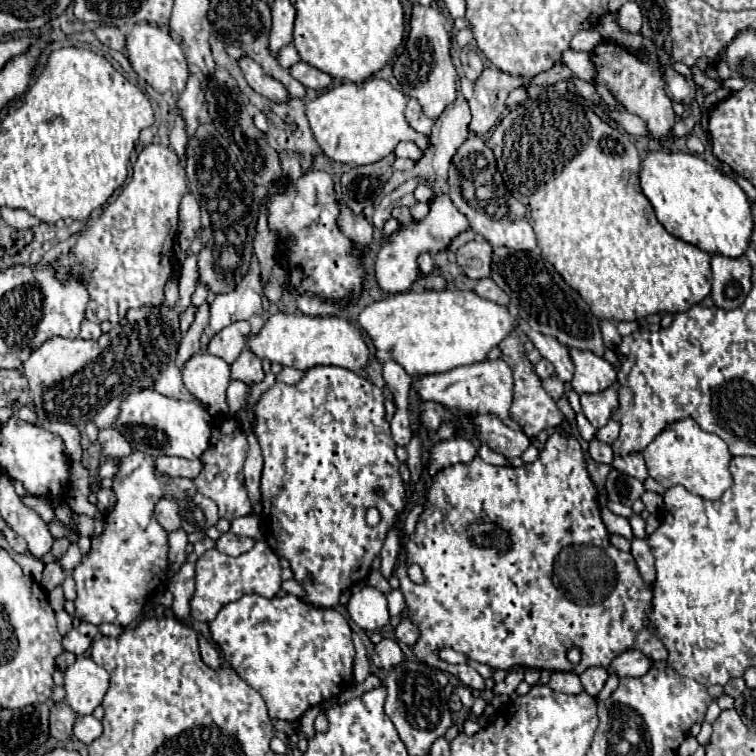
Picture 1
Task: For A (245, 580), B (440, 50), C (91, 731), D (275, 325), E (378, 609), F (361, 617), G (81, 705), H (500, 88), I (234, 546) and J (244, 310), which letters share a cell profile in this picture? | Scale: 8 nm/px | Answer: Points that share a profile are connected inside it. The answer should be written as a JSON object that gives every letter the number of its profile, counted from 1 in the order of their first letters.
{"A":1,"B":2,"C":3,"D":4,"E":5,"F":5,"G":6,"H":7,"I":8,"J":9}

